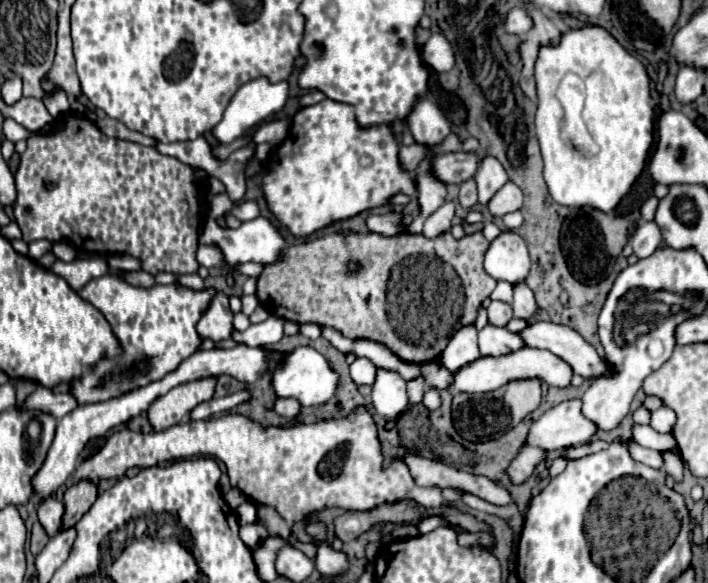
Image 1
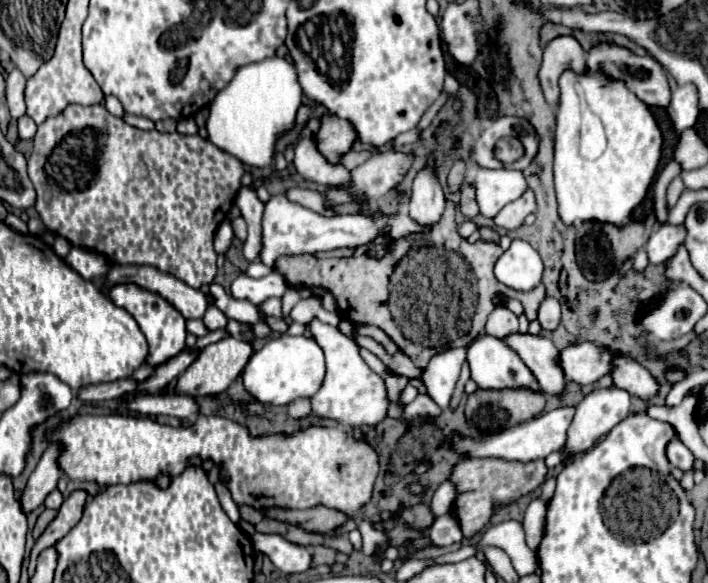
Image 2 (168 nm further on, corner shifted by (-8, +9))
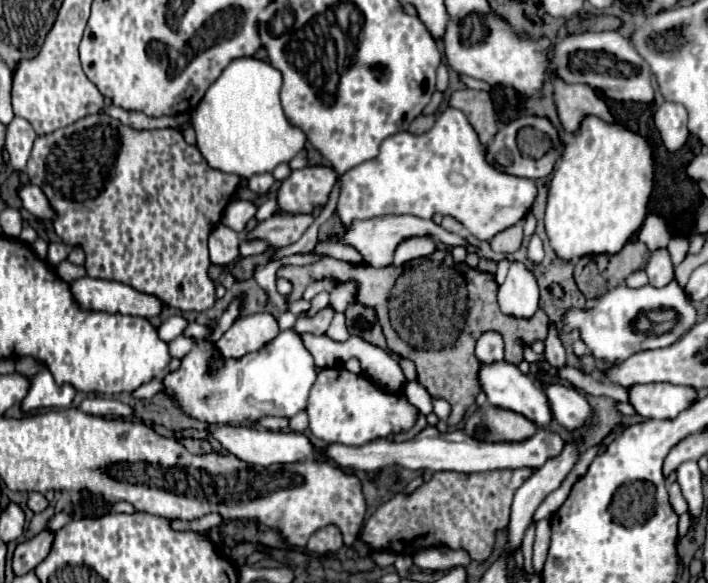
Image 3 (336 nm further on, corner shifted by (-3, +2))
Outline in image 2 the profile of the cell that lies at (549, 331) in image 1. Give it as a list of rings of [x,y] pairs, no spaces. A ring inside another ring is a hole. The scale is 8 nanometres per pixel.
[[[620,359],[620,367],[616,367],[612,379],[616,387],[628,391],[632,397],[638,397],[642,401],[654,399],[660,391],[660,383],[634,359]]]

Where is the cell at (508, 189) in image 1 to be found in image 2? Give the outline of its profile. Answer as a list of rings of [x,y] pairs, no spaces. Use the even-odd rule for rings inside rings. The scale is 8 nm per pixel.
[[[528,189],[520,199],[508,203],[508,205],[500,211],[500,215],[496,215],[494,223],[496,223],[498,227],[504,227],[504,229],[508,229],[508,231],[514,231],[514,229],[518,229],[518,227],[524,223],[526,215],[530,215],[530,213],[534,213],[534,211],[536,211],[536,199],[534,199],[534,193]]]

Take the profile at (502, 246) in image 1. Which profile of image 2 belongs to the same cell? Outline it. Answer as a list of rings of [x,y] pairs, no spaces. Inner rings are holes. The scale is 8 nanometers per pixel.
[[[512,241],[510,249],[496,261],[494,273],[500,283],[514,291],[532,291],[542,283],[542,259],[526,241]]]

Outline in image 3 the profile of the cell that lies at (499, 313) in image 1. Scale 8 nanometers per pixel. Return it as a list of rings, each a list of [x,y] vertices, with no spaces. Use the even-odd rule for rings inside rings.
[[[487,332],[483,334],[479,340],[477,340],[477,346],[475,346],[475,356],[479,358],[479,362],[495,362],[495,360],[501,360],[503,358],[503,336],[499,332]]]

